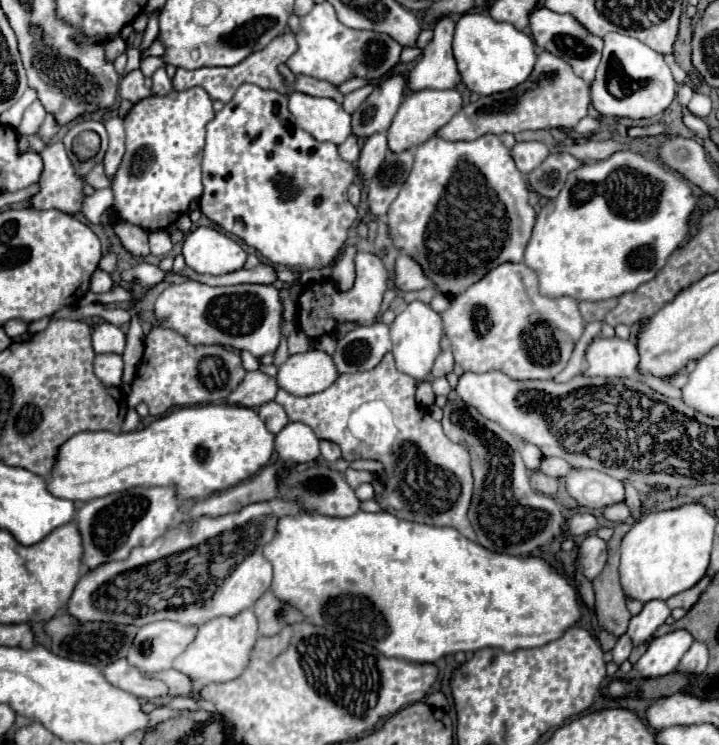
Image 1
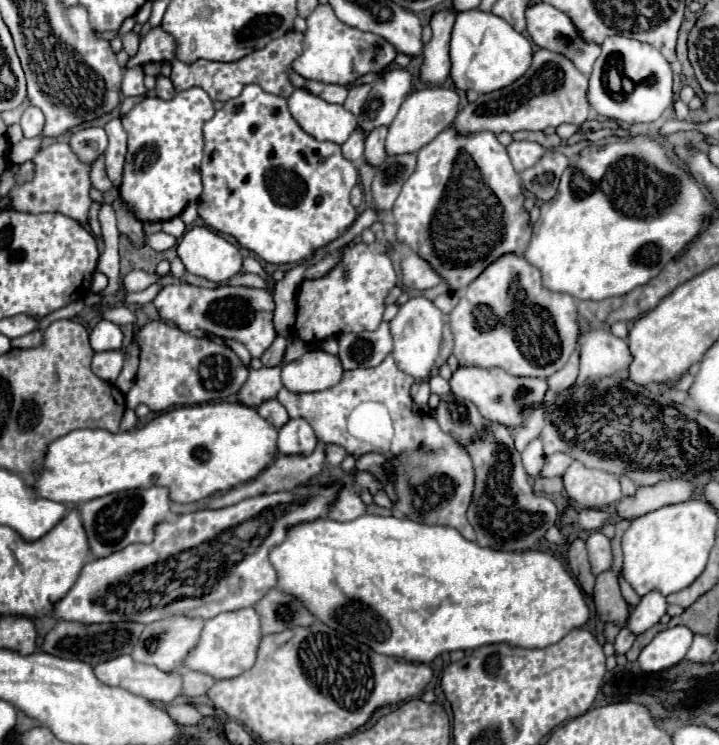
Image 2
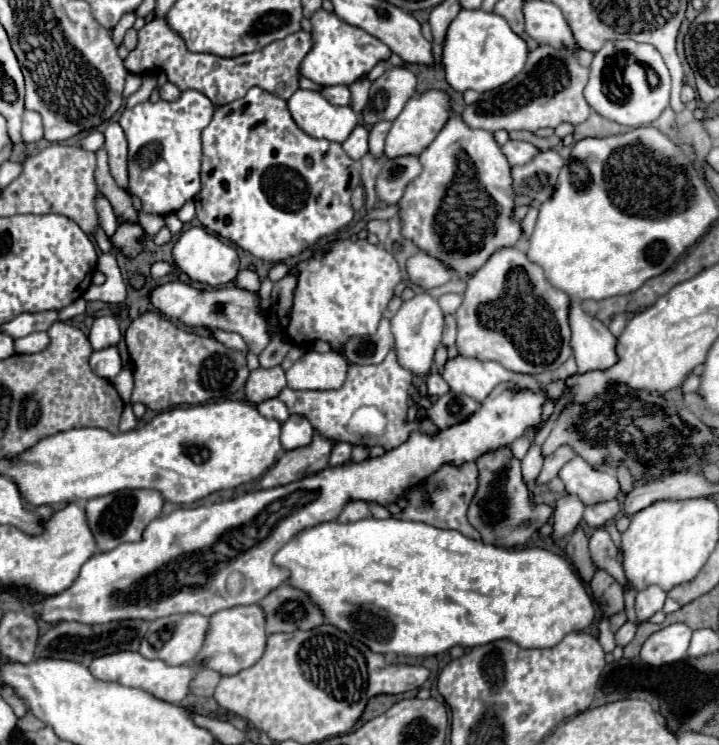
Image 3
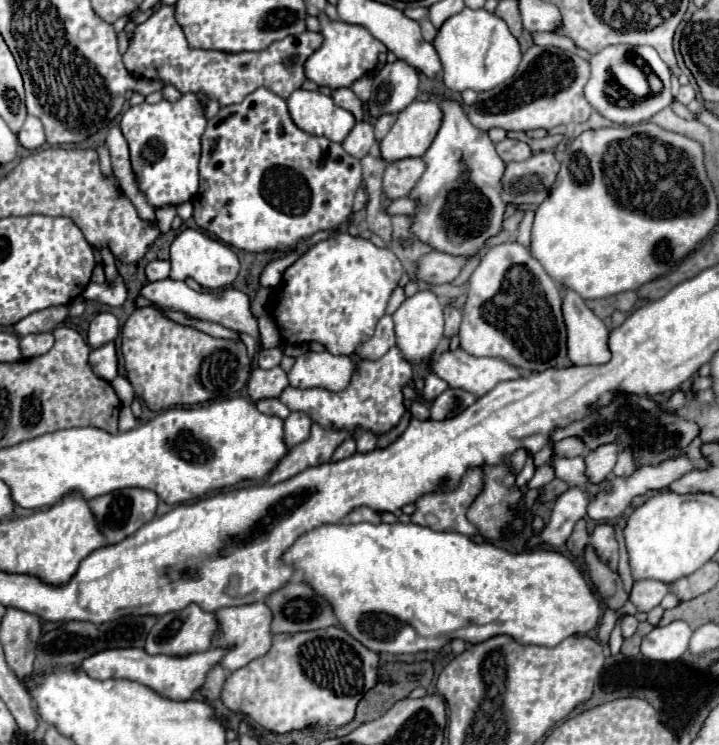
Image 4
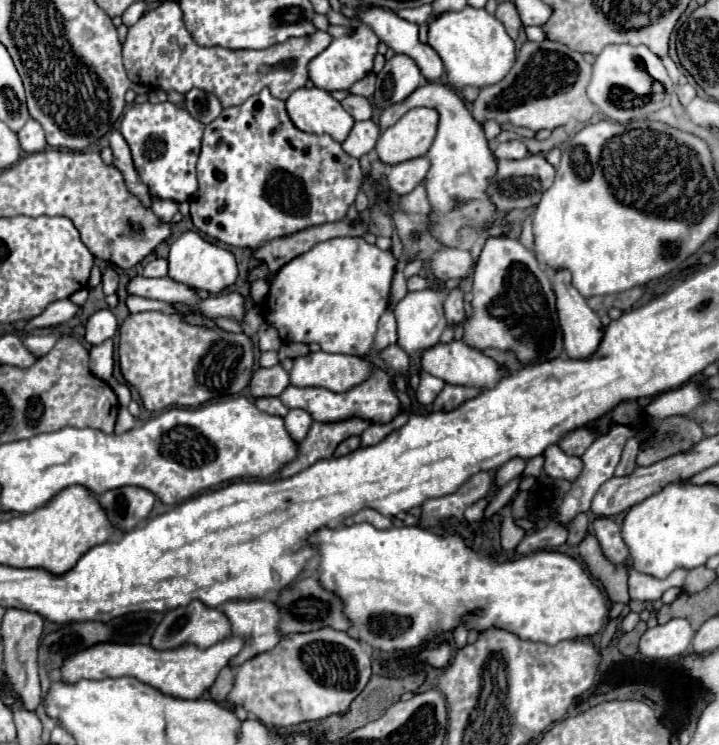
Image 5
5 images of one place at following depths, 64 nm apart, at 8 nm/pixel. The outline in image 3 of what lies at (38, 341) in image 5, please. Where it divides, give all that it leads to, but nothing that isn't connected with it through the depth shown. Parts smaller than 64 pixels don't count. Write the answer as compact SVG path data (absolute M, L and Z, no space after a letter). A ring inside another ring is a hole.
M34 332L24 338L18 338L14 342L14 348L16 348L16 354L36 354L46 350L48 344L50 344L50 338L46 332Z

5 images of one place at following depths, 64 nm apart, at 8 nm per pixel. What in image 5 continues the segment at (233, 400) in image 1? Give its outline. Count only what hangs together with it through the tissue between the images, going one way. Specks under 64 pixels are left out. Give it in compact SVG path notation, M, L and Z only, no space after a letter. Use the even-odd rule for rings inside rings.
M276 364L272 368L258 368L250 382L250 392L254 398L262 396L280 396L282 390L290 384L288 372Z

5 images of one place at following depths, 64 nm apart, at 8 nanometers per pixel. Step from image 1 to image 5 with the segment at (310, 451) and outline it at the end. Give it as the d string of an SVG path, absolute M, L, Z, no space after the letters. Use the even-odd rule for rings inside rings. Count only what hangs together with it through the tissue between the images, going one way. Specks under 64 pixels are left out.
M296 408L296 410L290 410L290 412L288 412L288 416L284 418L284 424L286 424L288 434L290 434L296 442L300 442L300 440L306 436L306 432L308 432L308 428L310 428L310 424L312 424L312 416L310 416L306 410Z

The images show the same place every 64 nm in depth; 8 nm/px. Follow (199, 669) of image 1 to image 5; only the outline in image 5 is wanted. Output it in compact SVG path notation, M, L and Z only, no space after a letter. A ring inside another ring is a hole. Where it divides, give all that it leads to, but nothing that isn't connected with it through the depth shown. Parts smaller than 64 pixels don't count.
M256 598L256 600L230 600L220 606L222 612L230 618L232 634L242 636L246 640L244 652L240 652L232 666L238 666L250 660L254 654L268 652L274 648L282 634L278 630L280 612L276 612L276 604Z

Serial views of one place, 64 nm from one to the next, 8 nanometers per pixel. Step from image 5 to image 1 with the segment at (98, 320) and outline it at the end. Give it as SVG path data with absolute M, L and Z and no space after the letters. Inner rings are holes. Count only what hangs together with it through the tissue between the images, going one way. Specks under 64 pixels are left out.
M104 322L104 324L96 326L92 332L92 346L94 346L96 354L108 354L108 352L122 354L124 344L126 344L124 332L114 324Z

